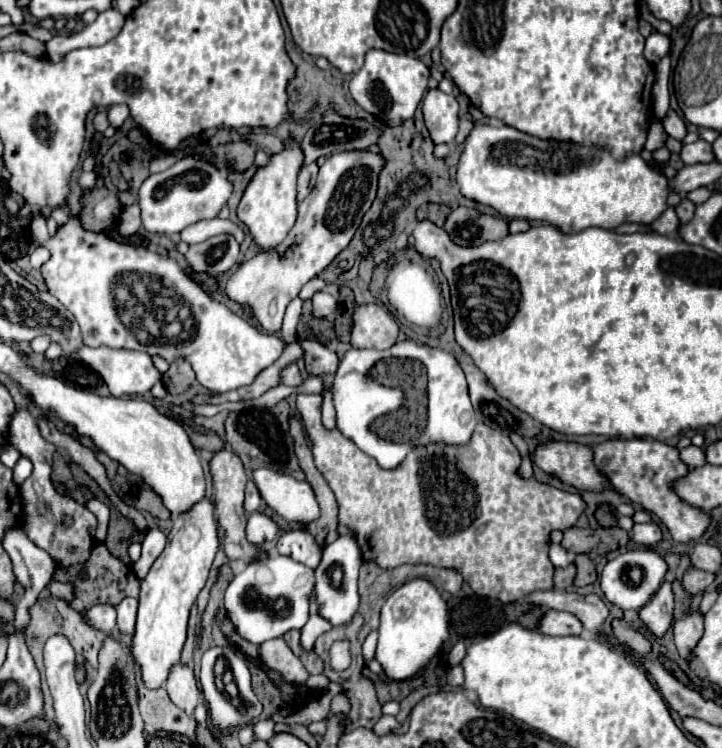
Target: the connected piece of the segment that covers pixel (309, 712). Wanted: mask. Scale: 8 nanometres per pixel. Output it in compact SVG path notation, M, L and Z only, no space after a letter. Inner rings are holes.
M331 682L331 686L327 688L327 692L319 698L319 700L313 700L309 702L303 710L299 710L289 716L282 716L279 712L271 714L271 720L276 723L288 723L288 724L301 724L301 726L309 726L311 722L319 722L319 720L327 720L329 718L329 704L331 704L331 698L335 694L339 694L343 688L335 682Z

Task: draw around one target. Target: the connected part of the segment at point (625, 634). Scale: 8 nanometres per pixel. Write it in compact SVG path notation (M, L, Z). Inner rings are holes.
M613 620L613 634L627 644L631 650L635 650L637 654L649 654L651 652L651 642L639 634L637 630L633 630L625 620Z

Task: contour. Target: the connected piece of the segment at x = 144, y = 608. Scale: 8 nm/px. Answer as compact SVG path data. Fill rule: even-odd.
M205 496L193 504L187 512L173 518L169 542L161 556L151 566L149 574L141 580L137 628L131 642L133 656L141 666L147 688L159 688L169 676L169 668L179 660L185 644L189 610L197 600L197 594L207 582L213 558L219 550L215 504Z

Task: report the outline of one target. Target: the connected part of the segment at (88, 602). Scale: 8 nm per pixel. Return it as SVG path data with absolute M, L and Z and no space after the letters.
M97 544L97 546L93 548L93 554L91 554L91 558L83 564L83 568L87 570L87 580L79 580L79 570L81 570L81 566L65 568L65 570L59 570L59 572L55 574L57 580L73 580L73 582L75 582L75 592L77 592L77 596L75 596L73 602L69 602L71 608L77 608L77 610L81 612L81 610L89 610L89 608L93 608L93 606L97 606L97 604L111 604L111 606L115 606L115 604L119 604L119 602L121 602L123 598L127 598L127 596L131 596L131 598L137 598L137 596L139 596L139 578L137 578L135 572L133 572L129 566L125 566L119 558L111 556L109 550L105 548L105 544Z

